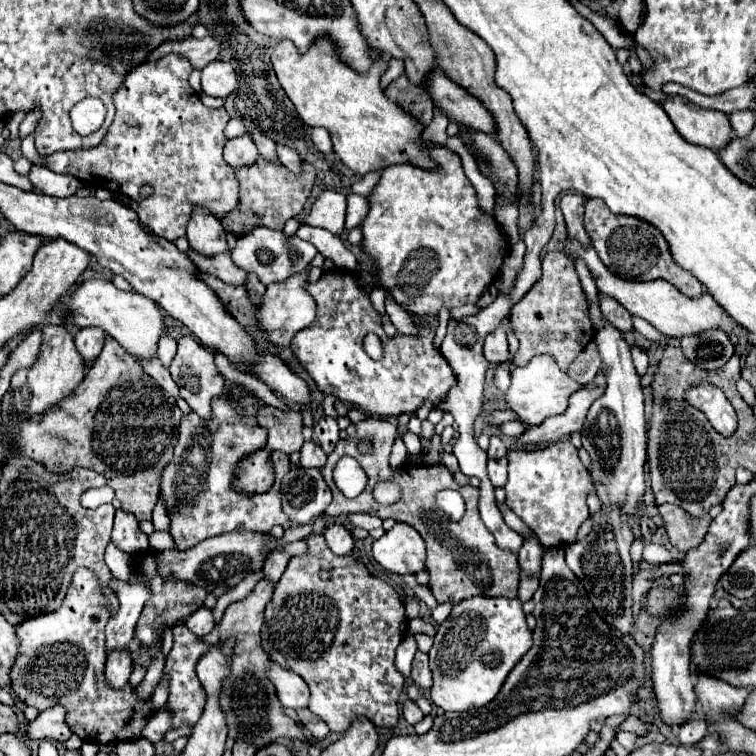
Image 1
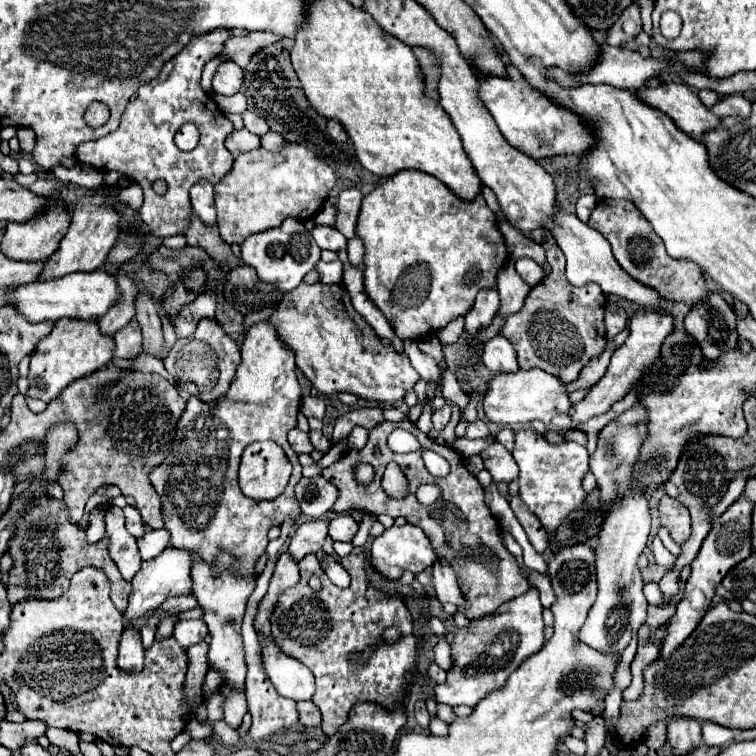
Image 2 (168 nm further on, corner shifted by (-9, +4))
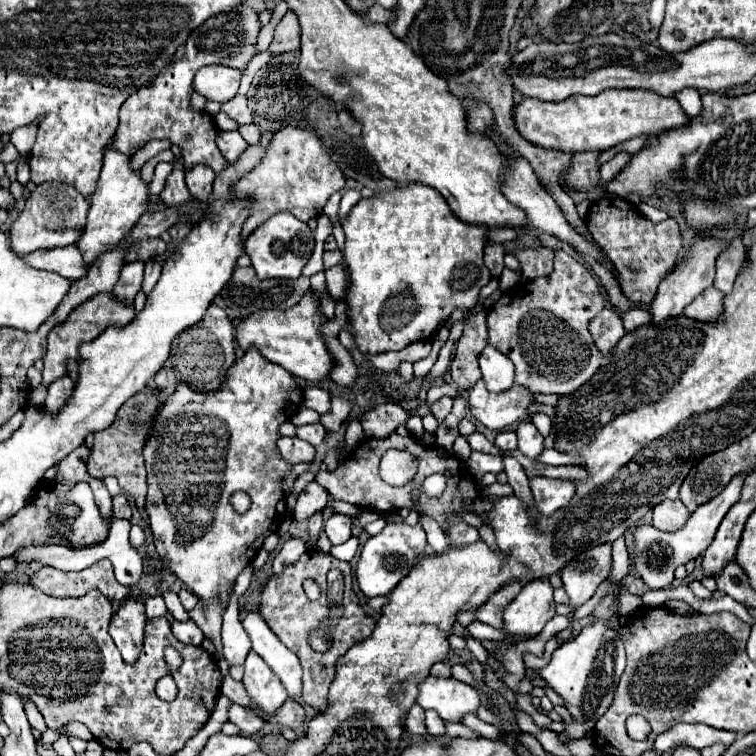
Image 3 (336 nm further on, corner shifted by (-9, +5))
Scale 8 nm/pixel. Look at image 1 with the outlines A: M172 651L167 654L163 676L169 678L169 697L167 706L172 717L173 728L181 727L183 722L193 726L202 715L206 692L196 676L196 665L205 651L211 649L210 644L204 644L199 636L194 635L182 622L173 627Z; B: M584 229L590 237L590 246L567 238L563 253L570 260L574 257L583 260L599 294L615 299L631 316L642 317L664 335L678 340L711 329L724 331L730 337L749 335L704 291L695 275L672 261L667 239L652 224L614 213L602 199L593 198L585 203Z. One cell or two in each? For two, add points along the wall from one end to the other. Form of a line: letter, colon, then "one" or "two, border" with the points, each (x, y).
A: one
B: two, border (591, 243), (601, 262), (625, 280), (664, 278), (690, 298), (700, 296), (704, 291)

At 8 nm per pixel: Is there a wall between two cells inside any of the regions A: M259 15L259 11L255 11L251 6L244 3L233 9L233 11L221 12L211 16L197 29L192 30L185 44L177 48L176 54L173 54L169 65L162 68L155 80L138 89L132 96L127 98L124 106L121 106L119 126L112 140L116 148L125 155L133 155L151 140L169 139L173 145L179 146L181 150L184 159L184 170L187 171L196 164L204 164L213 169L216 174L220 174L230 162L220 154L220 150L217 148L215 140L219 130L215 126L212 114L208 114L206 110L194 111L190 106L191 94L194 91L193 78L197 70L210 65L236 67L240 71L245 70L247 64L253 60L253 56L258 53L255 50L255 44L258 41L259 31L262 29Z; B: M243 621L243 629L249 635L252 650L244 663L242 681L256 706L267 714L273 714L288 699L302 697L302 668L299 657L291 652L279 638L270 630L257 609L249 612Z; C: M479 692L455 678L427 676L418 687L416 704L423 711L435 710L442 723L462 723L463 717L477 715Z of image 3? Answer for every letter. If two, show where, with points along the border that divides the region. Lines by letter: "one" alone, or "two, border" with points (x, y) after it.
A: one
B: two, border (252, 648), (278, 677), (289, 698)
C: one

